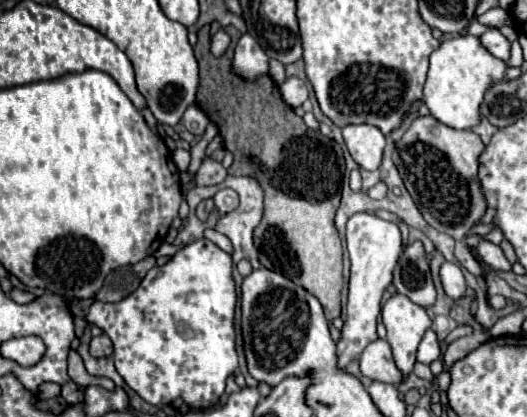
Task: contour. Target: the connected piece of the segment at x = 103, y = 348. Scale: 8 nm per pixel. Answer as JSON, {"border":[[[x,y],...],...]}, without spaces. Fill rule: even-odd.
{"border":[[[101,334],[101,336],[97,336],[97,338],[91,340],[89,350],[91,350],[93,356],[105,356],[105,358],[111,358],[111,354],[113,354],[113,344],[111,344],[111,340],[109,340],[105,334]]]}

